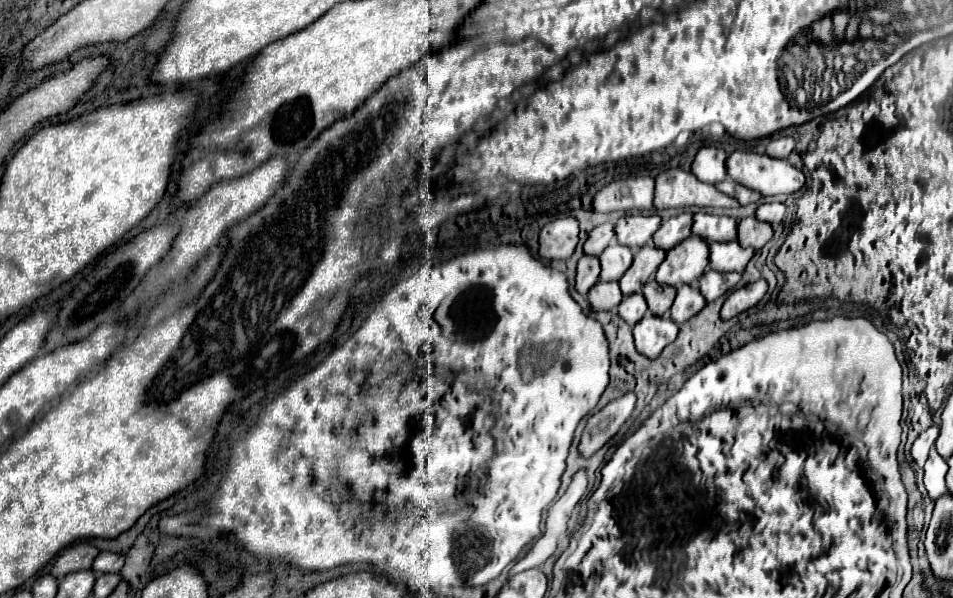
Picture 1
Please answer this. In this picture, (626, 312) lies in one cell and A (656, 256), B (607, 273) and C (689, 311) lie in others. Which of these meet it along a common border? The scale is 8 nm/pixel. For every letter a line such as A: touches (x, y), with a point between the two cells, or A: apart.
A: touches (632, 294)
B: apart
C: apart

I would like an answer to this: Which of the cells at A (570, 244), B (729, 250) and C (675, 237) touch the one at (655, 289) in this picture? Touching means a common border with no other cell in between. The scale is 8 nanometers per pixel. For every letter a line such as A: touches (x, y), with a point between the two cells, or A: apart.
A: apart
B: apart
C: apart

